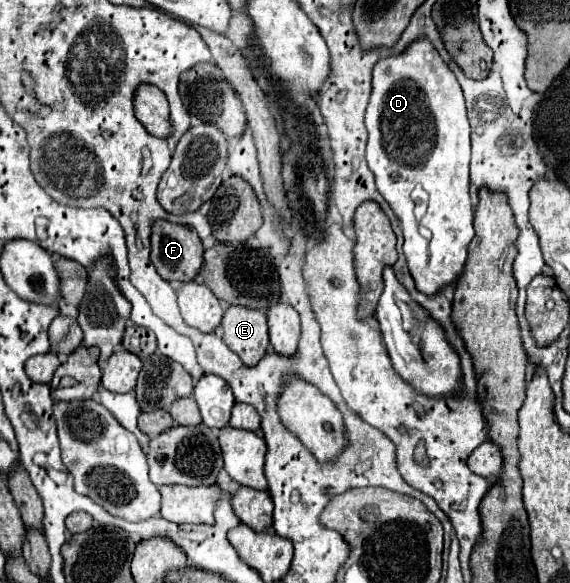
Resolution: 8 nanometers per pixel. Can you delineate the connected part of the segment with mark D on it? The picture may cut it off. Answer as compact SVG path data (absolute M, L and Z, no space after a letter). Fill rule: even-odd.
M417 37L413 43L407 45L407 49L403 49L399 55L389 55L385 59L379 59L375 63L375 69L373 69L373 89L371 89L371 97L369 97L369 105L367 105L367 111L365 111L365 127L369 131L369 141L367 141L367 163L369 163L369 169L373 171L375 175L375 183L377 183L377 189L379 193L385 197L385 201L391 205L391 209L395 211L395 215L399 217L401 221L401 229L403 229L403 253L407 262L407 267L413 279L415 279L415 285L419 291L423 293L437 293L445 283L453 283L461 273L463 273L464 264L467 259L467 247L473 239L473 203L471 203L471 197L469 197L469 157L471 157L471 141L469 141L469 121L467 121L467 111L465 111L465 99L463 99L463 91L461 91L461 85L457 81L457 77L453 75L453 71L449 69L449 65L441 59L441 55L437 53L437 49L431 45L431 41L427 41L427 37ZM421 183L423 189L429 193L429 207L427 207L427 213L423 215L421 221L415 219L415 213L413 213L413 199L409 197L413 187Z

